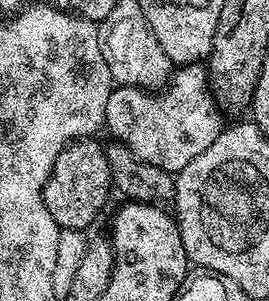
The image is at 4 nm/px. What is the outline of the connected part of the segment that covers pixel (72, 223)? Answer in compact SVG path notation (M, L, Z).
M88 137L70 143L58 155L47 178L43 200L49 215L61 229L86 232L87 226L102 213L107 198L113 195L107 153L104 144L99 144L97 140L98 138Z

